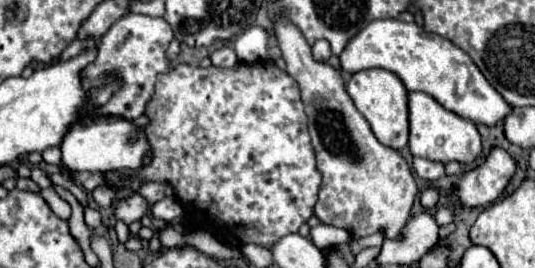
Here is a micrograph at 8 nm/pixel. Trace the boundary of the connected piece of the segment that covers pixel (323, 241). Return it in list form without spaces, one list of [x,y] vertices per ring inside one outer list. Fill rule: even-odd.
[[[317,225],[311,229],[311,241],[319,247],[319,249],[333,249],[337,245],[349,243],[351,235],[345,229],[339,227],[331,227],[331,225]]]

